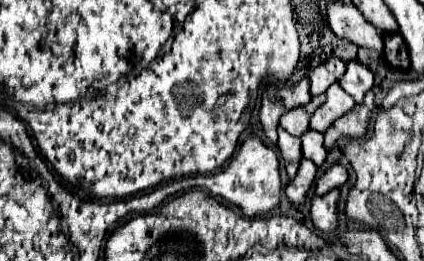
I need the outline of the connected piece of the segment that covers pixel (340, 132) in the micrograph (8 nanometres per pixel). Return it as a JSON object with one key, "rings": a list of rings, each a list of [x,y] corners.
{"rings":[[[368,92],[364,96],[362,104],[356,104],[348,114],[338,118],[326,132],[324,132],[324,146],[326,150],[332,148],[332,144],[340,138],[362,138],[368,128],[368,120],[374,110],[374,94]]]}

